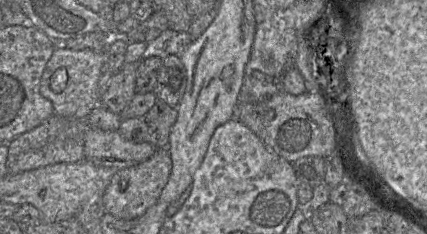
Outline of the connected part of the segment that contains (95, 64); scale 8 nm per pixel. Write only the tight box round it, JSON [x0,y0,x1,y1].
[40,44,105,120]

